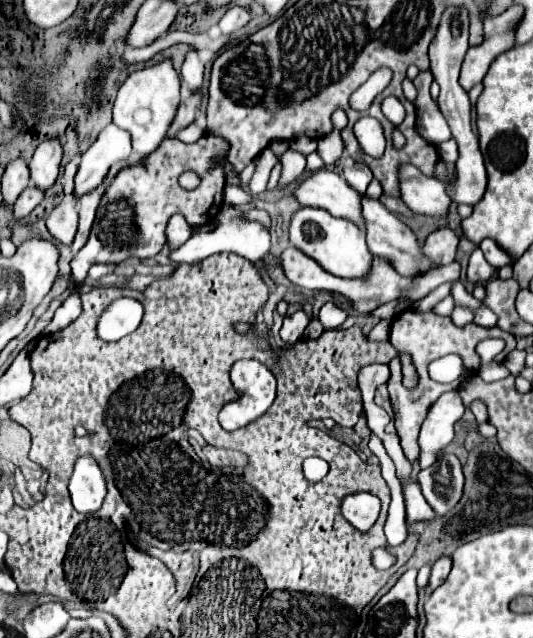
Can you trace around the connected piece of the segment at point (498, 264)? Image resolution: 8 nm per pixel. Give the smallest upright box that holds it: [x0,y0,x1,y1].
[481,240,513,268]

